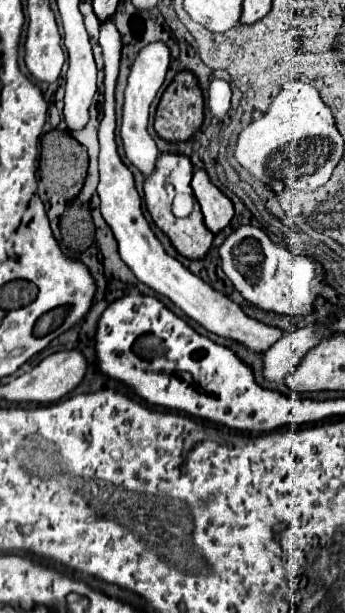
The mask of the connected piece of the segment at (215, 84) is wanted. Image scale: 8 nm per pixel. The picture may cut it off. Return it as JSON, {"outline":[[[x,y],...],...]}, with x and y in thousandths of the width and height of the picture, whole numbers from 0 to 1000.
{"outline":[[[632,127],[609,131],[603,173],[626,192],[649,192],[661,186],[667,160],[672,160],[672,147],[667,147],[667,137],[655,131],[632,131]]]}

